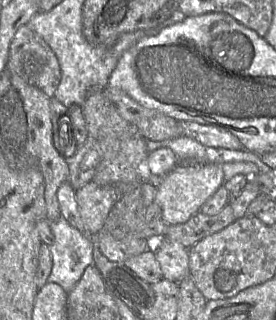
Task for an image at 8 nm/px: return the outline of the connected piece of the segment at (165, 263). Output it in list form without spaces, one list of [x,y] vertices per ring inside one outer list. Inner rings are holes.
[[[161,237],[154,250],[162,278],[179,283],[190,277],[188,249],[180,243]]]

